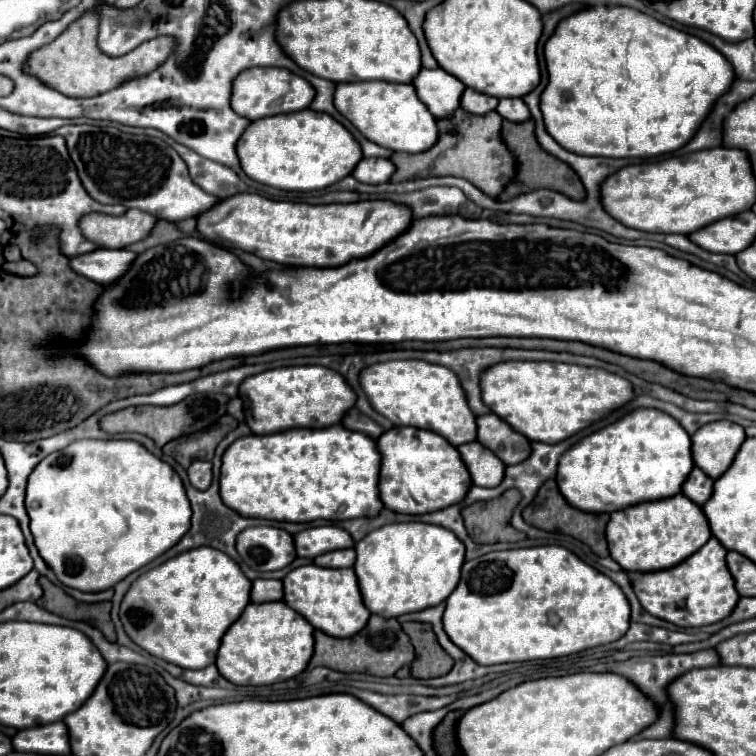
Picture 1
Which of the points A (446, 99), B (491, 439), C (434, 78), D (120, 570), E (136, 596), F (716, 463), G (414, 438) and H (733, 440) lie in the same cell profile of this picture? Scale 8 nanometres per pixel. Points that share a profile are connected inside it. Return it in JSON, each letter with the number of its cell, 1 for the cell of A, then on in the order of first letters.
{"A":1,"B":2,"C":1,"D":3,"E":4,"F":5,"G":6,"H":5}

